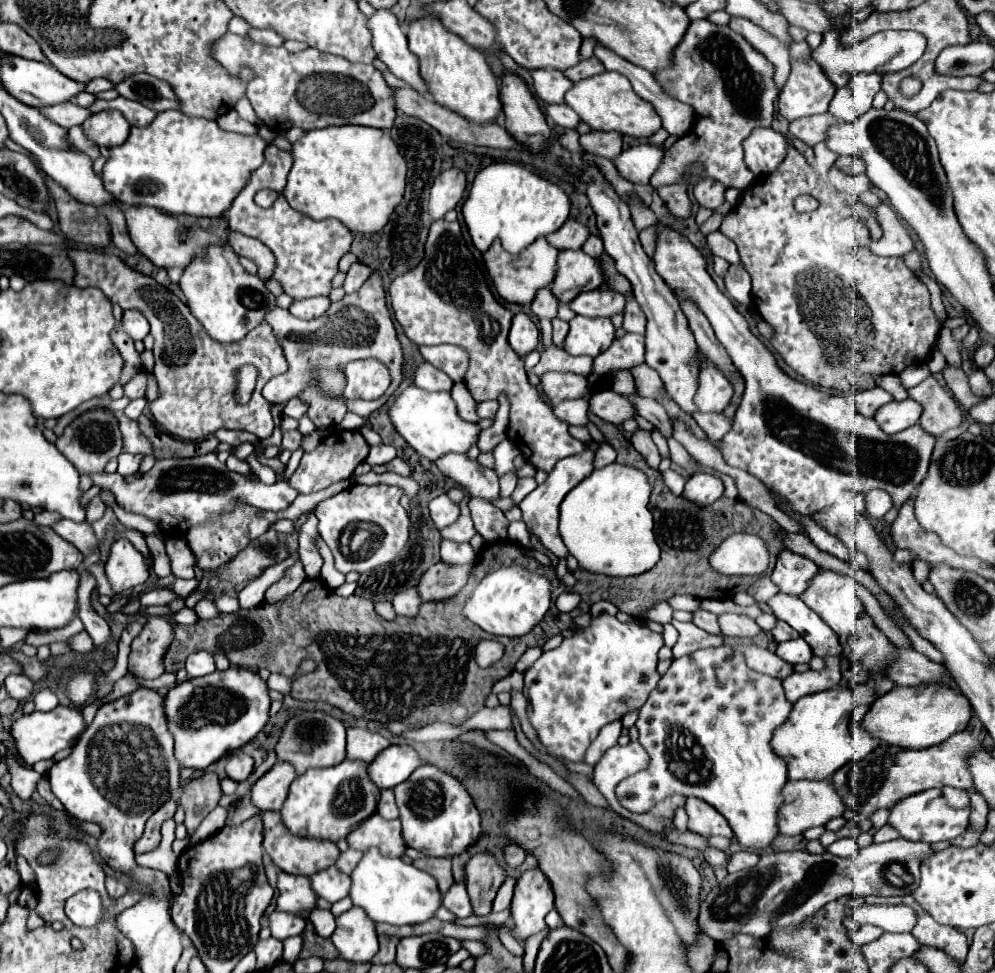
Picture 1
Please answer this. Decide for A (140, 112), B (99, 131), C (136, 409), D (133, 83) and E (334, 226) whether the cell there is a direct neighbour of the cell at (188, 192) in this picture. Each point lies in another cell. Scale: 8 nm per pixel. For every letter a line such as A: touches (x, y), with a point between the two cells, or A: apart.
A: touches (147, 124)
B: touches (124, 141)
C: apart
D: touches (167, 109)
E: touches (247, 179)

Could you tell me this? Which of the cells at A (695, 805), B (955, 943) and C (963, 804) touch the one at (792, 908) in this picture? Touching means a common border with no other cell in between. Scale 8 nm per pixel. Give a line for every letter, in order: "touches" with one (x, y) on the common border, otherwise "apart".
A: apart
B: touches (888, 896)
C: touches (913, 842)

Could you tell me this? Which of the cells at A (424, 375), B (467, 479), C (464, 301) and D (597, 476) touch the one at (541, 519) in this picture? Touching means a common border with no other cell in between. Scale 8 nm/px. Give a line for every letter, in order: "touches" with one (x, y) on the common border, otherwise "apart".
A: apart
B: apart
C: touches (566, 457)
D: touches (558, 511)

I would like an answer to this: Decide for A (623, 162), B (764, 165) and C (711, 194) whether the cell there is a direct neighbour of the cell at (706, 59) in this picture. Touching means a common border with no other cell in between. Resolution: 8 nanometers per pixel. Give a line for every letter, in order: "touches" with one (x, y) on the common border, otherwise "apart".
A: touches (658, 167)
B: touches (744, 151)
C: touches (712, 179)

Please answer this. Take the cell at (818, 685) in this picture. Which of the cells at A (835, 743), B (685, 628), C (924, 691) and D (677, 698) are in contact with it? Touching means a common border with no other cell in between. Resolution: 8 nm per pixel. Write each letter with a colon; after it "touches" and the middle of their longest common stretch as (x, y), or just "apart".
A: touches (816, 693)
B: apart
C: apart
D: touches (785, 694)

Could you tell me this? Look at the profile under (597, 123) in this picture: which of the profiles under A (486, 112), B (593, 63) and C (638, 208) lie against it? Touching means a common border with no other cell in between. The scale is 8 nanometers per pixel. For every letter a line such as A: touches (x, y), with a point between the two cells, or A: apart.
A: apart
B: touches (590, 77)
C: apart

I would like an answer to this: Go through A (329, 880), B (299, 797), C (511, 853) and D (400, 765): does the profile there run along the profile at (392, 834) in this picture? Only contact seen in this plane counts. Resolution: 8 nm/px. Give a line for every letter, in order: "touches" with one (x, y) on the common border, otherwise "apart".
A: apart
B: touches (359, 824)
C: apart
D: apart

